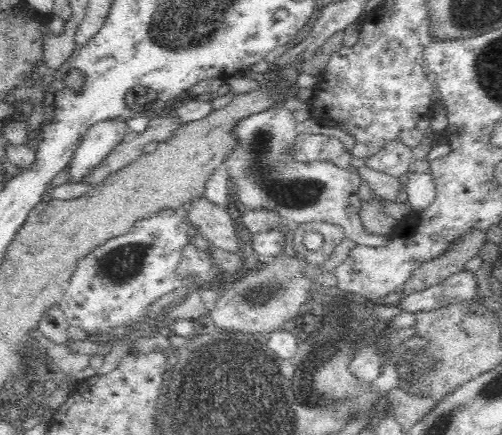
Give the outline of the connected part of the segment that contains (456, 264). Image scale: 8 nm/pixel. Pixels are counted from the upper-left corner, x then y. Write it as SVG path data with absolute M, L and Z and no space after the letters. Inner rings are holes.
M471 231L465 233L460 241L453 243L449 250L441 256L425 261L415 268L411 276L402 286L401 294L409 296L413 292L419 292L447 280L449 276L465 270L465 264L477 256L481 246L486 242L485 232Z

